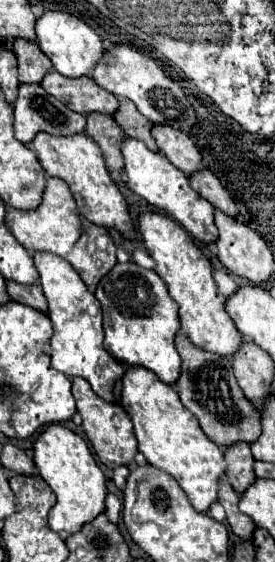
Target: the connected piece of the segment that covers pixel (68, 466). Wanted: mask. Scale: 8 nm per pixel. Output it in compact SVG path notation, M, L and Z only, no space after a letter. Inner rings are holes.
M61 423L47 425L45 431L37 437L33 445L33 463L37 473L47 481L47 485L57 495L55 505L49 511L49 527L57 533L69 535L75 533L83 523L95 519L95 515L103 513L105 509L105 477L99 465L95 463L87 443L75 435L71 429L63 427Z

